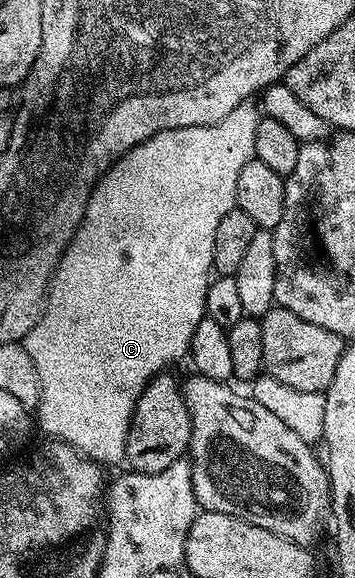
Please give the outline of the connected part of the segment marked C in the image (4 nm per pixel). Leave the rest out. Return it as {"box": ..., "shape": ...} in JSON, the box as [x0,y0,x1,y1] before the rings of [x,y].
{"box":[22,101,260,468],"shape":[[[253,101],[243,102],[224,120],[207,126],[193,126],[192,128],[172,128],[136,144],[123,158],[118,158],[110,169],[98,179],[102,185],[102,234],[84,234],[84,223],[78,225],[74,238],[68,248],[62,253],[61,260],[54,270],[50,281],[50,289],[46,291],[46,305],[42,307],[40,320],[22,339],[22,347],[32,356],[32,364],[36,364],[36,373],[40,376],[40,400],[36,407],[36,426],[51,439],[67,442],[70,446],[91,458],[93,462],[109,468],[126,460],[126,437],[130,421],[134,415],[136,404],[140,396],[156,375],[163,373],[173,362],[184,359],[190,353],[192,336],[196,326],[206,317],[206,290],[212,281],[214,261],[212,260],[212,244],[216,244],[216,228],[228,212],[236,206],[236,179],[244,164],[254,157],[256,148],[256,124],[260,117],[260,110]]]}

